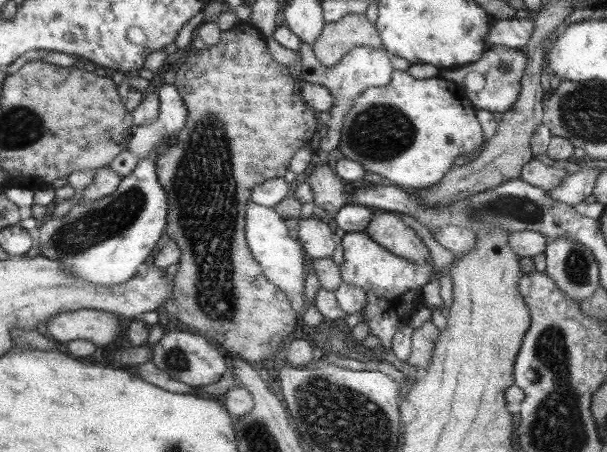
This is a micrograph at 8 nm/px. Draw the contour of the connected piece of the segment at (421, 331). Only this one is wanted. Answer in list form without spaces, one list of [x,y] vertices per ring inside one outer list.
[[[430,320],[412,330],[410,352],[406,360],[409,366],[424,369],[429,366],[438,331]]]

